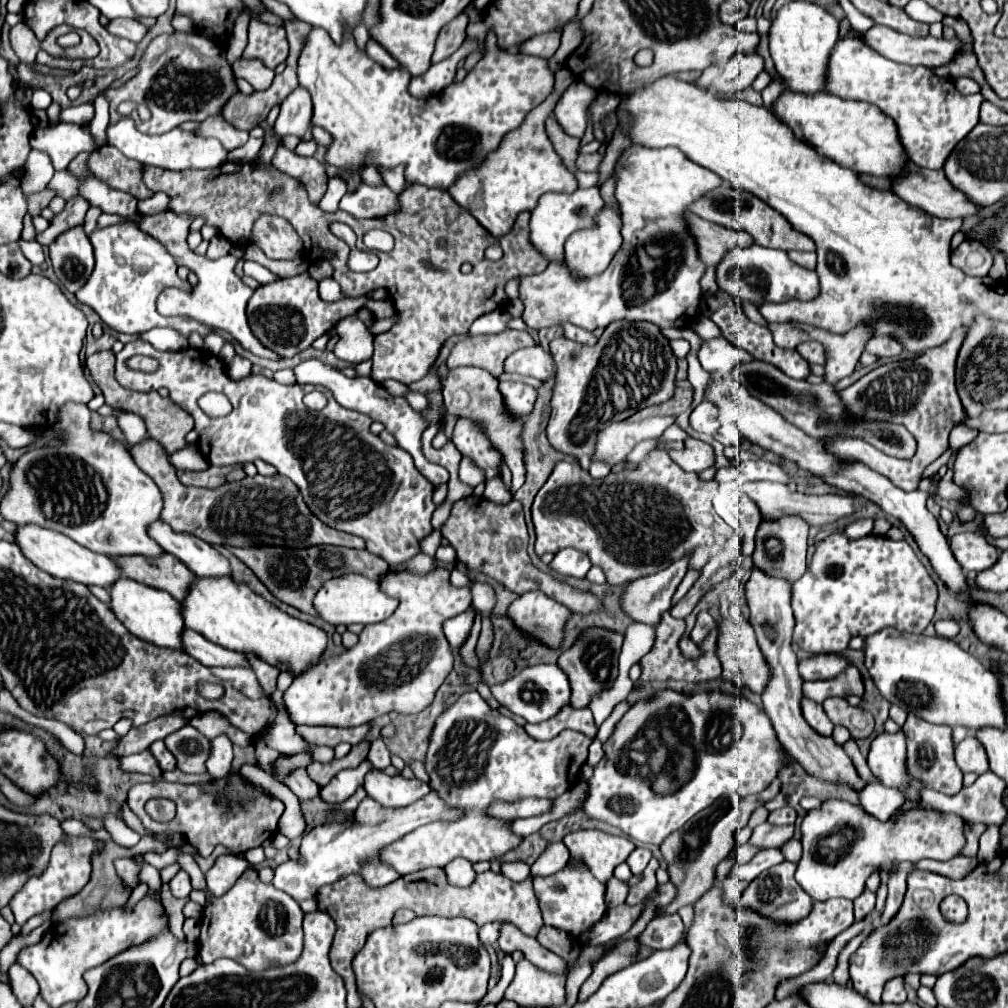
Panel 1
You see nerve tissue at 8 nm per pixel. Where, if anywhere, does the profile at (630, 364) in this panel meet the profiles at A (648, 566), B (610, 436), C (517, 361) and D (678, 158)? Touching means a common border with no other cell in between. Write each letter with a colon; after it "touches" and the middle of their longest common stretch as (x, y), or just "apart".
A: touches (581, 465)
B: touches (603, 429)
C: touches (553, 363)
D: touches (633, 321)

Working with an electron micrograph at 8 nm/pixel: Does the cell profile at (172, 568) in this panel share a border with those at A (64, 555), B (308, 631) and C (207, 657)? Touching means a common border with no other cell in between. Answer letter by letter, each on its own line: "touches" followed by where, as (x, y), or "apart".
A: touches (116, 564)
B: touches (188, 588)
C: apart

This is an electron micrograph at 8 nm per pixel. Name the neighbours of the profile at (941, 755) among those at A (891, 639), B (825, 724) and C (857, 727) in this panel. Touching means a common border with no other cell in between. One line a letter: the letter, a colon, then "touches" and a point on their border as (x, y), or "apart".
A: touches (930, 722)
B: apart
C: apart

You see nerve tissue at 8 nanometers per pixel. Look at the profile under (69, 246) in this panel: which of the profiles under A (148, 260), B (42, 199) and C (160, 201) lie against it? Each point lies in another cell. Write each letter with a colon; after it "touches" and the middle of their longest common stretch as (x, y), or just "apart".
A: touches (93, 265)
B: apart
C: apart

